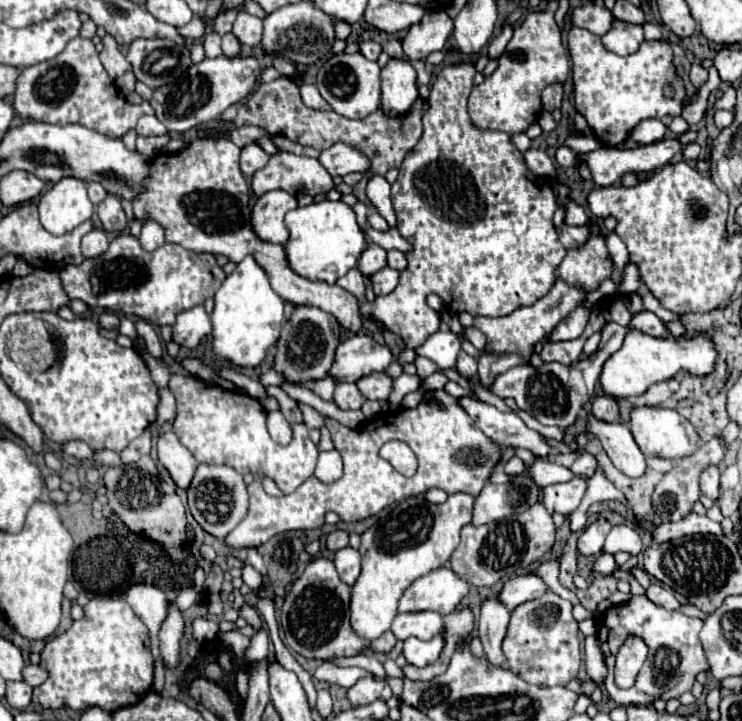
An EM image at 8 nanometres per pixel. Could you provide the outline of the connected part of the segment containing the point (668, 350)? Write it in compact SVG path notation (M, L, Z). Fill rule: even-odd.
M631 330L625 336L623 346L605 362L599 380L605 394L615 398L627 398L627 396L639 396L649 386L663 380L671 380L679 372L685 372L691 376L707 376L709 372L713 372L715 364L717 364L717 348L709 340L709 336L705 336L703 332L691 338L673 338L673 336L655 338L655 336Z

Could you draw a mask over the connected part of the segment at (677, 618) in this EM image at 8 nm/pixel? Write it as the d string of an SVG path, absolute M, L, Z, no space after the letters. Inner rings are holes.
M633 596L623 606L613 606L597 620L597 636L601 642L601 650L605 656L605 664L609 674L605 678L605 688L613 700L671 700L679 698L683 692L691 690L699 672L709 670L709 662L705 660L705 652L701 648L699 632L703 628L703 620L689 618L677 610L665 610L653 604L647 596ZM625 636L641 636L649 648L649 656L637 676L637 682L629 690L617 688L613 680L613 660L617 656L617 648L625 644Z

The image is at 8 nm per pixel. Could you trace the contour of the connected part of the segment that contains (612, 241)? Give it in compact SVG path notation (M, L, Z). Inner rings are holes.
M611 232L607 236L607 248L609 248L609 254L613 258L613 278L611 280L617 286L621 286L621 282L623 282L623 268L627 266L627 246L621 242L621 238L615 232Z

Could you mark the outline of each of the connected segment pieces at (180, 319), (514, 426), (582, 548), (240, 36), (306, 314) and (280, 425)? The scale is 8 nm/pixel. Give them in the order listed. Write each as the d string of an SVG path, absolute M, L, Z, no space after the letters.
M195 306L177 316L177 322L173 324L173 342L185 348L195 348L211 332L213 326L209 314L203 306Z
M459 398L459 404L467 410L467 414L475 420L475 424L497 444L527 448L539 458L547 458L551 446L545 436L531 430L517 414L499 412L495 406L485 402L477 402L471 398Z
M597 520L591 526L587 526L579 538L579 544L577 544L579 552L585 556L601 554L609 530L611 530L611 524L607 520Z
M241 12L233 24L233 30L231 30L237 40L243 44L243 46L249 46L249 48L255 48L261 44L261 36L263 36L263 22L255 16L249 16L247 12Z
M295 306L291 322L289 320L285 322L281 336L277 340L273 370L283 374L293 384L301 384L307 380L321 380L329 376L329 368L333 366L333 356L339 338L341 338L341 326L331 314L313 306Z
M269 412L267 414L267 430L269 430L269 434L271 434L271 438L275 442L289 444L289 440L291 440L291 426L283 418L281 412Z

